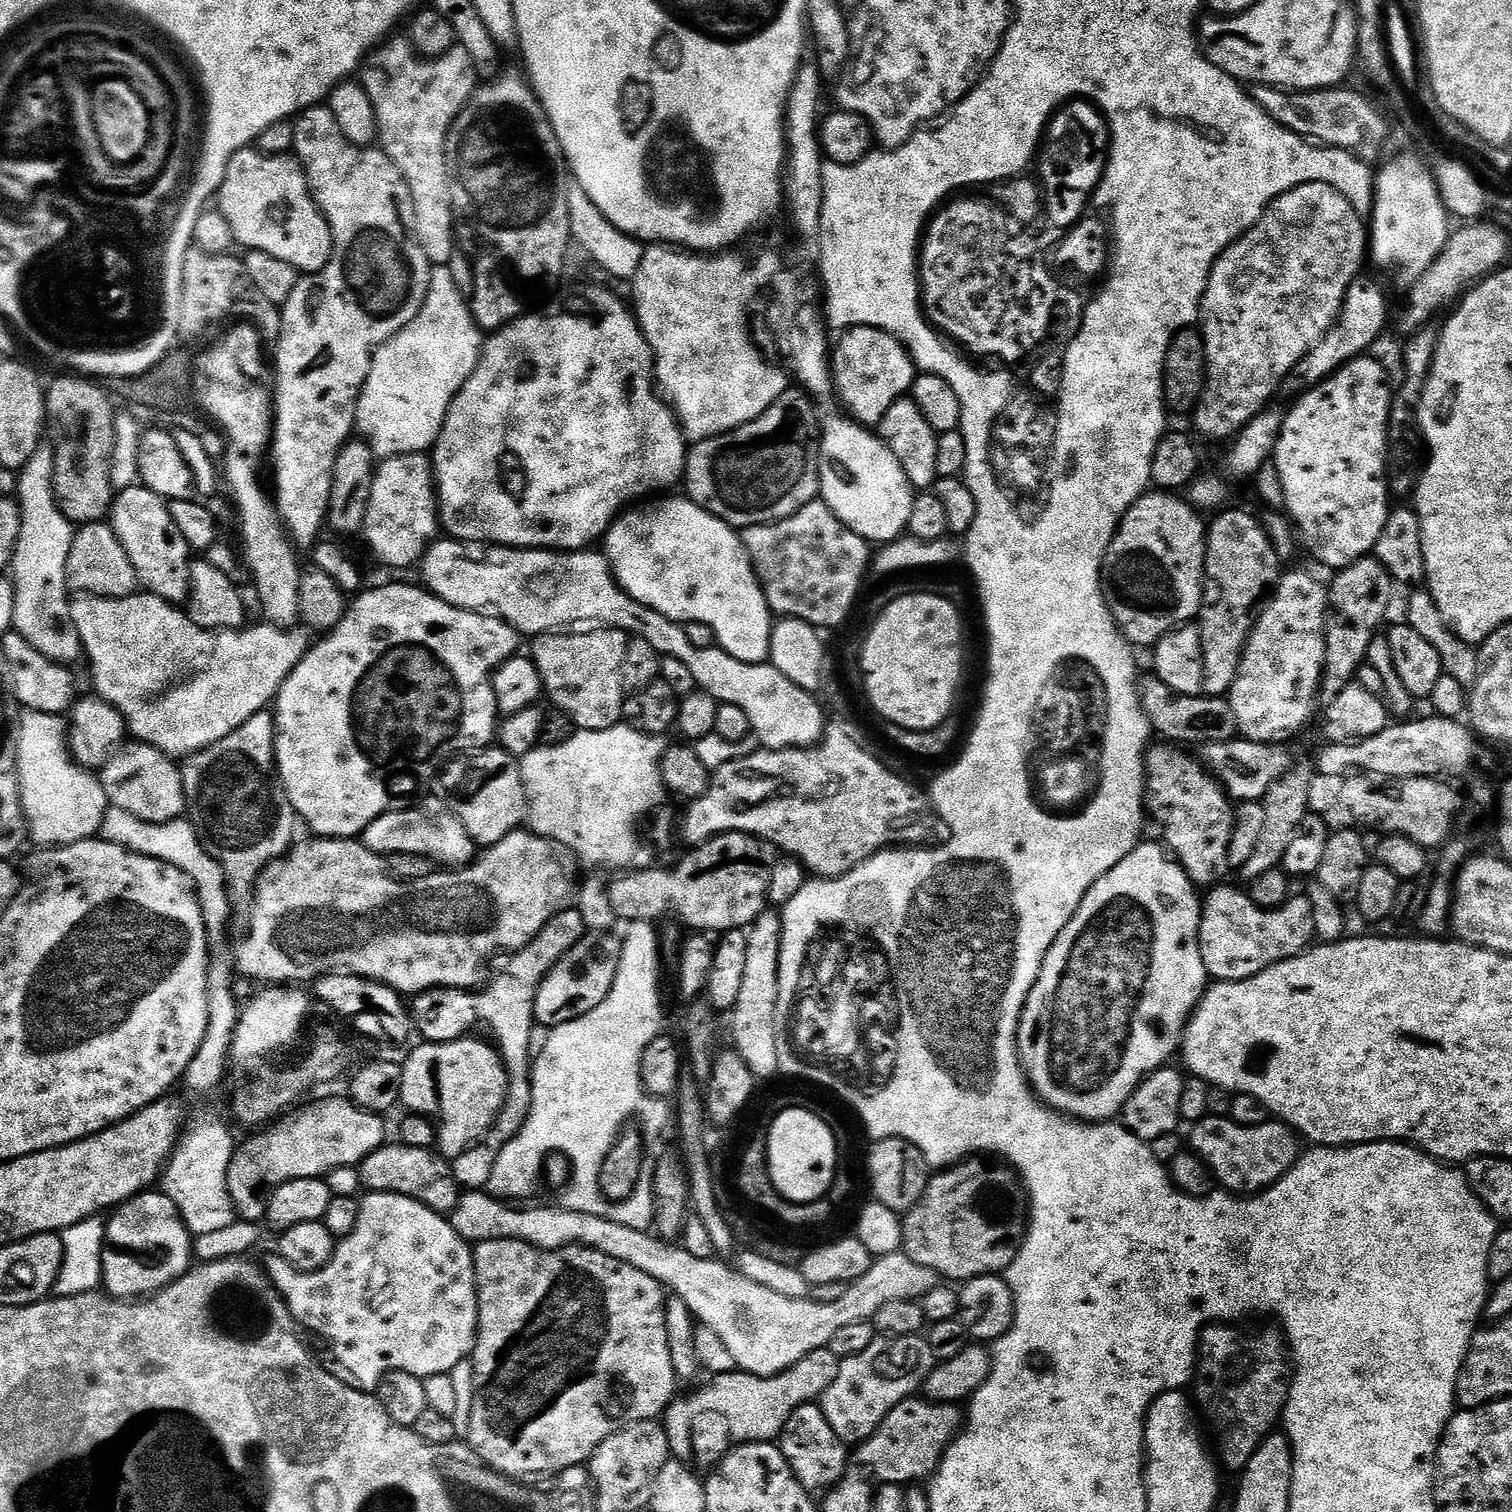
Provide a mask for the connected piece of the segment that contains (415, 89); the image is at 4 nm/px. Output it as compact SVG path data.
M388 38L375 50L368 53L358 72L358 82L366 90L370 98L370 106L374 108L376 119L376 135L379 147L398 166L408 187L407 199L412 200L412 216L410 212L410 228L414 233L414 240L424 247L428 256L440 256L444 252L444 239L449 239L453 231L452 210L448 207L448 197L444 190L444 150L442 137L444 136L452 119L460 112L460 107L471 96L473 88L477 87L477 73L474 71L472 59L466 50L453 46L446 54L433 60L426 60L412 51L407 39L392 40Z

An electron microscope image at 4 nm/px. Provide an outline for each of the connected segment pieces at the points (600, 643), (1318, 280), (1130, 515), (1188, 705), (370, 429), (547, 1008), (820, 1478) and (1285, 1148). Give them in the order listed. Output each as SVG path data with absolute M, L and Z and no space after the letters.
M603 626L593 627L593 632L580 632L584 630L557 630L545 632L539 636L531 637L532 652L530 659L536 664L540 675L540 682L547 699L560 708L580 730L604 730L621 723L622 705L625 693L620 687L618 666L622 662L622 654L626 650L628 636L617 632L615 628Z
M1310 182L1309 184L1300 184L1297 188L1291 188L1288 192L1284 192L1277 200L1273 200L1271 204L1265 208L1264 212L1256 220L1256 225L1249 228L1243 236L1240 236L1233 242L1230 247L1219 258L1212 263L1212 269L1208 272L1208 285L1204 291L1204 297L1200 299L1200 311L1198 313L1198 331L1204 337L1204 367L1206 369L1206 379L1204 382L1204 389L1200 391L1200 401L1197 402L1194 409L1194 417L1196 416L1196 428L1204 436L1209 436L1212 440L1224 440L1235 437L1244 425L1249 424L1254 417L1260 415L1269 407L1268 398L1272 394L1276 383L1283 378L1284 375L1291 373L1295 369L1296 363L1311 350L1315 344L1328 332L1328 327L1332 325L1336 317L1340 315L1340 307L1344 304L1344 296L1348 293L1348 288L1361 275L1360 272L1360 258L1365 257L1366 254L1366 236L1360 233L1360 220L1362 220L1361 213L1354 210L1354 206L1350 206L1350 202L1346 202L1346 198L1342 198L1342 194L1338 194L1338 190L1334 190L1334 186L1326 186L1322 182Z
M1148 490L1127 508L1123 516L1120 517L1116 531L1112 533L1108 547L1104 549L1104 557L1100 563L1100 589L1104 595L1106 606L1114 618L1114 622L1120 627L1120 632L1128 639L1129 644L1139 646L1139 644L1155 645L1156 641L1164 636L1165 633L1174 628L1187 625L1195 621L1200 615L1200 603L1204 597L1204 541L1206 539L1205 521L1200 521L1201 513L1188 503L1187 499L1178 497L1168 490Z
M1141 675L1138 680L1140 692L1140 709L1152 723L1153 733L1160 732L1165 741L1175 742L1180 746L1203 746L1213 740L1230 740L1234 736L1232 711L1228 708L1227 699L1218 696L1177 696L1168 691L1156 675Z
M451 267L434 269L428 284L424 305L417 310L416 317L409 324L407 321L396 335L373 351L368 361L366 382L356 400L355 431L376 458L409 456L412 452L427 453L436 443L440 425L444 423L444 415L448 412L448 404L456 397L457 390L466 382L480 356L482 329L476 325L465 297L464 300L460 297L456 289L458 281Z
M611 931L591 932L576 943L541 980L532 1015L535 1023L555 1026L565 1024L598 1006L614 984L620 961L621 937Z
M816 1402L798 1406L798 1410L794 1410L794 1414L790 1414L790 1418L786 1418L784 1431L778 1437L778 1447L786 1458L790 1470L795 1474L796 1481L812 1494L816 1494L816 1491L819 1493L825 1486L839 1480L841 1476L845 1475L848 1467L849 1449L844 1441L838 1438L838 1434L834 1434L830 1422L826 1422L826 1414L820 1409L819 1403Z
M1207 1115L1197 1124L1191 1125L1188 1136L1191 1151L1212 1172L1213 1181L1221 1189L1233 1194L1255 1194L1263 1192L1270 1184L1276 1183L1296 1165L1298 1136L1283 1122L1264 1124L1257 1122L1249 1128L1238 1124L1228 1116Z

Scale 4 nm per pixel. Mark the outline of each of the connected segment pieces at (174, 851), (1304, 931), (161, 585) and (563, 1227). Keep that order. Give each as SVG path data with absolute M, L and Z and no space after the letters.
M108 807L100 819L99 839L110 842L114 846L122 846L134 854L142 854L146 858L154 858L182 870L200 898L202 914L208 931L208 993L206 994L206 1038L202 1038L202 1046L198 1046L198 1054L194 1054L194 1062L184 1072L183 1087L204 1096L212 1092L224 1080L224 1071L230 1065L232 1054L232 1038L236 1022L240 1017L241 1001L236 1001L236 980L234 975L234 952L228 948L228 923L232 920L232 900L228 879L224 877L222 866L202 846L194 826L187 818L168 822L142 822L142 818L134 818L134 814L126 814L126 810Z
M1209 887L1208 897L1203 897L1200 909L1200 954L1204 968L1213 981L1245 980L1270 964L1276 964L1279 960L1289 960L1291 956L1299 956L1313 943L1316 936L1314 910L1307 895L1293 895L1277 908L1263 908L1248 897L1247 891L1240 889L1239 892L1236 888L1224 887Z
M143 486L119 489L115 493L110 509L110 523L116 532L118 542L122 544L122 550L126 552L126 558L130 560L130 566L136 571L136 577L140 580L140 588L145 593L162 598L171 604L183 605L188 599L190 549L182 530L178 530L174 518L170 518L167 503L161 500L158 494L154 494Z
M468 1190L461 1195L455 1210L450 1214L450 1223L456 1233L463 1240L473 1245L481 1244L483 1240L521 1240L533 1244L536 1248L569 1248L572 1244L582 1244L585 1248L593 1248L610 1258L618 1258L618 1262L626 1262L634 1266L634 1270L642 1270L642 1274L650 1274L671 1295L682 1298L692 1312L693 1317L703 1327L709 1328L730 1350L733 1365L741 1372L748 1372L751 1376L777 1376L790 1366L797 1364L806 1354L819 1348L828 1347L830 1338L838 1330L850 1326L854 1322L871 1321L879 1307L886 1306L886 1302L902 1302L903 1300L919 1301L930 1289L938 1283L936 1273L926 1266L918 1266L918 1262L910 1259L902 1250L894 1254L873 1259L870 1270L862 1274L853 1284L848 1285L846 1294L837 1298L835 1302L818 1302L811 1298L795 1300L786 1298L758 1282L748 1280L735 1267L727 1268L719 1264L716 1258L694 1258L683 1246L672 1242L665 1242L651 1231L630 1230L630 1226L622 1226L613 1220L607 1220L594 1214L571 1212L569 1208L553 1206L553 1208L520 1208L524 1206L509 1206L505 1201L489 1194L484 1190Z

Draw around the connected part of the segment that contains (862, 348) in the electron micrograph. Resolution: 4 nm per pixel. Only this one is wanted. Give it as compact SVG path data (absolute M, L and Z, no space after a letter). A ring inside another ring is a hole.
M856 324L845 328L834 340L830 352L832 387L834 396L845 404L847 415L857 424L879 425L889 405L896 399L911 393L918 369L908 357L904 343L897 336L891 336L877 328Z

